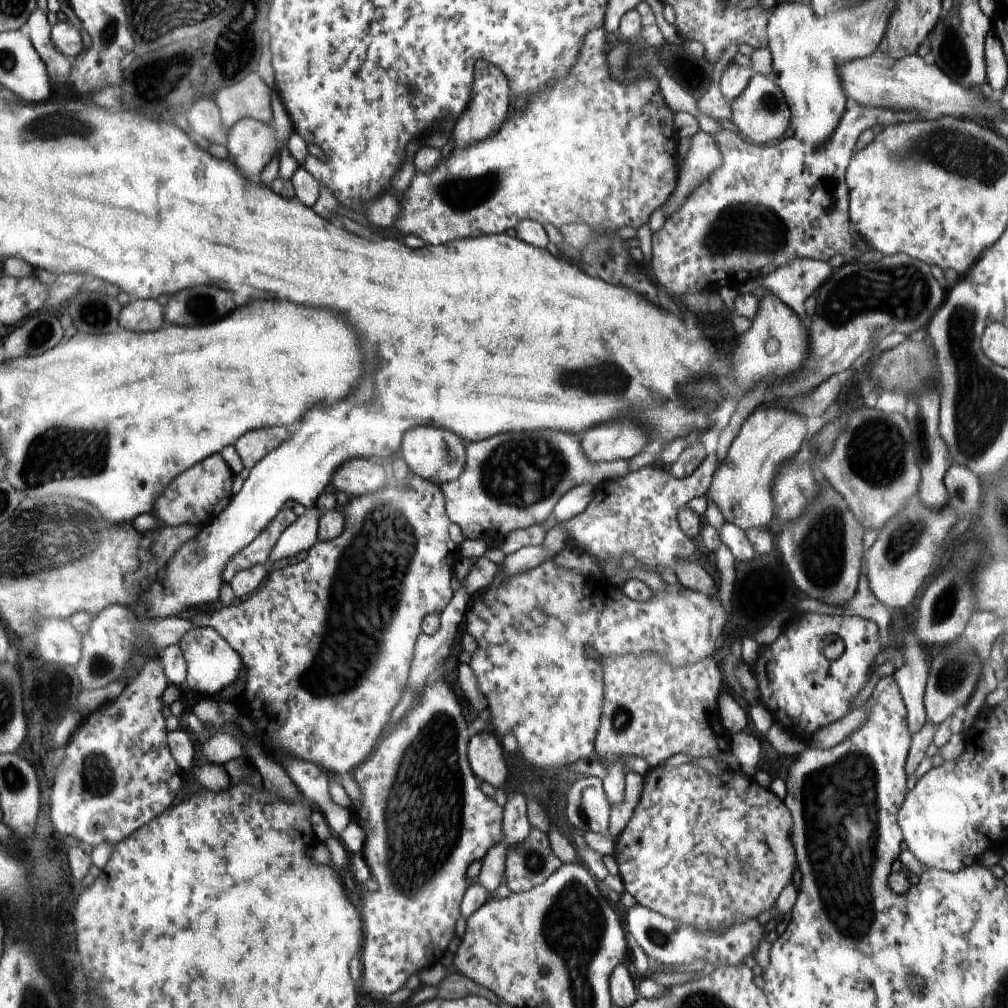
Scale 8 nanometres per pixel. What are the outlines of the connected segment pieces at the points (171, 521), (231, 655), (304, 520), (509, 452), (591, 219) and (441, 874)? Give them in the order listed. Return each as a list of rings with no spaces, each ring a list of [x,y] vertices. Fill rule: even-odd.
[[[214,454],[211,458],[204,460],[200,465],[184,472],[170,486],[167,494],[158,502],[157,515],[163,526],[180,527],[183,525],[195,525],[206,529],[231,506],[236,495],[234,495],[235,474],[226,462],[222,454]]]
[[[196,627],[183,637],[180,646],[184,650],[189,665],[189,680],[185,689],[209,698],[230,688],[242,676],[242,670],[244,670],[242,654],[232,646],[228,638],[213,627]]]
[[[298,509],[298,512],[298,519],[282,532],[271,558],[297,555],[317,540],[317,513],[314,511],[314,516],[310,517],[307,511]]]
[[[524,430],[524,432],[508,432],[496,434],[496,438],[488,438],[468,444],[466,473],[456,481],[448,482],[442,487],[446,498],[446,510],[452,523],[458,524],[465,539],[483,538],[490,540],[492,528],[492,498],[494,498],[494,532],[506,534],[510,530],[528,528],[532,524],[540,524],[554,514],[554,502],[577,485],[589,483],[596,486],[603,481],[616,481],[627,477],[632,472],[628,460],[593,463],[583,450],[580,436],[568,432],[554,430]]]
[[[603,28],[592,30],[584,38],[582,54],[567,78],[552,86],[550,92],[546,90],[544,94],[540,94],[538,99],[528,102],[526,109],[518,111],[513,118],[507,119],[497,134],[470,146],[455,146],[448,158],[441,156],[440,162],[430,174],[416,173],[410,188],[405,192],[404,200],[401,200],[402,213],[399,220],[396,220],[396,226],[404,234],[420,236],[426,244],[438,246],[438,244],[449,244],[453,241],[479,238],[485,235],[502,235],[510,228],[515,229],[524,220],[532,220],[542,226],[552,224],[558,228],[564,224],[585,223],[591,227],[609,229],[614,232],[623,226],[630,226],[630,228],[638,230],[642,224],[649,224],[648,220],[650,220],[652,212],[658,210],[658,206],[661,207],[662,204],[665,204],[666,200],[669,200],[668,196],[673,194],[672,190],[674,190],[674,144],[678,134],[673,124],[674,114],[664,104],[658,76],[639,77],[628,85],[621,84],[612,78],[607,64],[607,52],[605,52],[606,34],[607,32]]]
[[[442,672],[434,674],[433,682],[430,682],[428,686],[418,690],[412,708],[402,716],[397,722],[396,728],[392,734],[388,734],[387,738],[384,738],[380,742],[380,746],[376,748],[376,753],[372,754],[372,758],[368,758],[364,765],[361,765],[359,769],[353,771],[353,778],[355,782],[360,785],[362,790],[362,797],[358,805],[350,805],[349,814],[351,819],[360,826],[364,831],[366,838],[364,838],[364,846],[362,846],[362,855],[366,867],[369,869],[370,877],[378,881],[380,890],[378,892],[360,892],[360,899],[362,904],[362,910],[360,915],[363,916],[363,942],[364,949],[362,950],[362,962],[363,966],[363,988],[362,993],[365,994],[366,999],[374,1002],[380,1002],[383,999],[387,1000],[387,997],[406,986],[409,978],[412,975],[416,976],[420,970],[430,967],[430,964],[436,964],[432,960],[440,960],[446,946],[450,944],[452,936],[454,936],[454,926],[460,918],[460,912],[458,912],[458,906],[460,906],[460,900],[463,900],[466,891],[466,868],[472,864],[472,860],[482,861],[490,853],[492,849],[495,849],[496,844],[499,844],[504,839],[503,832],[503,814],[504,808],[500,804],[496,804],[490,796],[486,796],[474,774],[472,774],[471,764],[468,764],[469,755],[466,754],[466,748],[470,748],[468,743],[468,730],[466,730],[466,720],[462,716],[462,708],[460,704],[456,702],[456,696],[452,694],[450,686],[446,680],[439,680]]]

